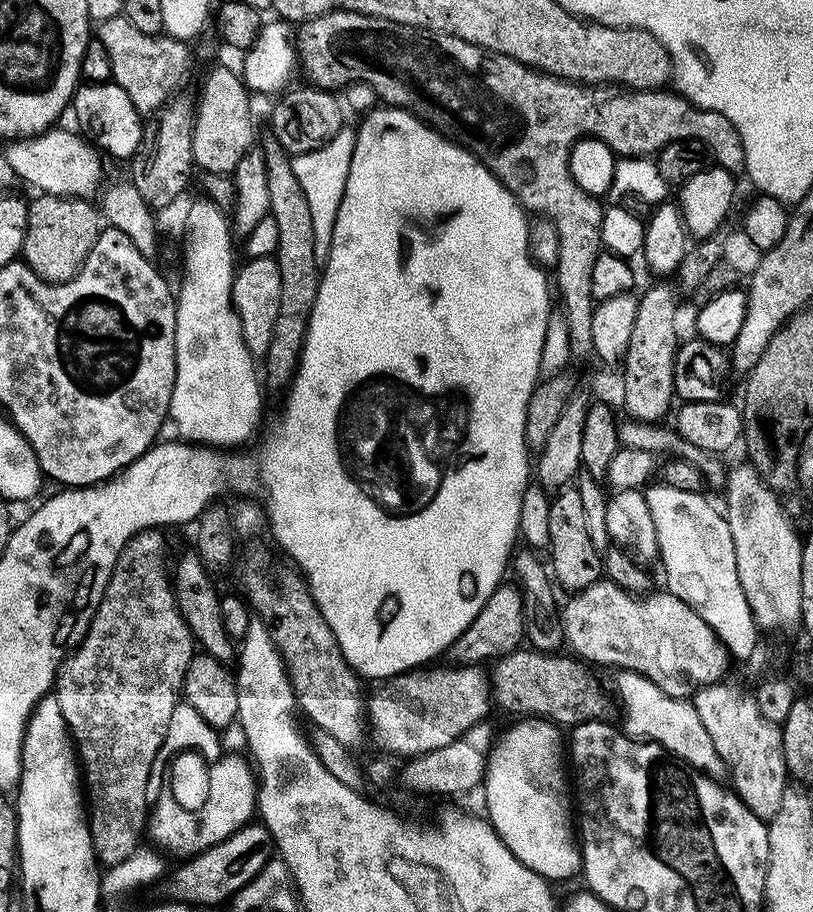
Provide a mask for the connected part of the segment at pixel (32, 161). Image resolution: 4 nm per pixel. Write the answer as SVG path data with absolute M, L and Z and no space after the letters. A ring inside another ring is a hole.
M53 127L41 136L31 136L29 140L13 140L5 147L8 149L3 149L2 154L6 162L10 162L16 176L21 181L33 184L37 193L49 196L95 197L102 188L101 153L83 135L75 136L74 133L60 127Z

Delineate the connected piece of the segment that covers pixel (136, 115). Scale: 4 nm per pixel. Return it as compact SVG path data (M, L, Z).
M114 82L81 83L77 87L76 95L72 98L71 107L76 108L76 120L85 128L83 131L103 153L109 152L114 159L124 160L124 162L131 161L136 155L136 151L140 149L140 144L144 141L146 124L141 112L134 106L134 102L130 102L130 94L126 94L122 86Z

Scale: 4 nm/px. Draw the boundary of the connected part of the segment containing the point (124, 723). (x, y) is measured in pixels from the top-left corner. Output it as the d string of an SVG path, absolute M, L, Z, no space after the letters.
M156 530L139 532L128 541L114 566L106 594L88 624L84 641L61 664L54 685L54 695L72 733L86 785L96 859L108 870L115 870L129 860L141 847L140 839L145 839L150 815L150 770L158 750L162 750L170 718L174 718L174 710L182 702L186 670L194 655L193 649L188 649L194 644L192 632L176 607L169 569L168 572L164 569L164 540L160 534Z

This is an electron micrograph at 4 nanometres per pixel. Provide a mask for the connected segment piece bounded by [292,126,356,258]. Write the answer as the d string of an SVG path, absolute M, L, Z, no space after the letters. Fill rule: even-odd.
M345 126L321 148L315 148L301 156L292 157L292 169L298 178L298 186L302 186L302 194L306 194L306 202L310 205L310 218L314 221L314 246L317 257L320 258L328 255L328 247L334 234L334 222L338 218L338 206L342 206L346 178L350 174L350 162L355 145L355 131L351 127Z

